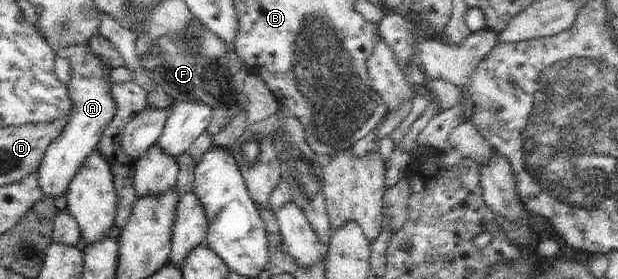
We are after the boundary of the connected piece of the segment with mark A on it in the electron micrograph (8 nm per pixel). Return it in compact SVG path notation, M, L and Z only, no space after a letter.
M88 43L68 45L61 54L70 60L71 78L67 92L72 109L64 129L52 140L38 169L38 183L44 195L55 198L57 194L66 194L72 177L80 171L82 163L99 146L102 134L117 114L119 107L111 94L111 66L102 61Z

